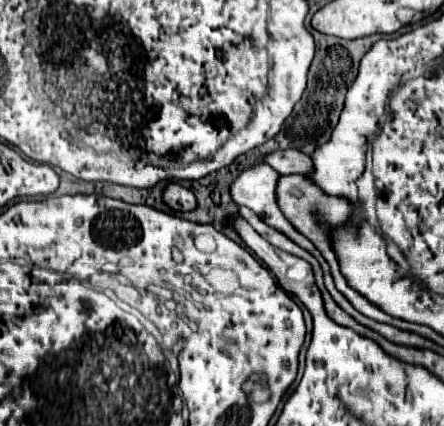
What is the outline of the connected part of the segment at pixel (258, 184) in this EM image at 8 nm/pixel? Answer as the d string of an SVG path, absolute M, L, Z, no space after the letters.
M267 163L255 165L255 167L251 167L251 169L245 169L245 171L239 173L239 177L233 181L233 185L231 185L231 197L233 197L233 201L235 201L237 205L245 205L245 207L253 209L267 225L271 225L271 227L275 227L277 231L285 233L285 235L287 235L289 239L293 239L297 245L301 245L303 249L307 249L309 253L313 253L313 255L317 257L317 261L321 263L323 273L329 273L329 265L327 265L327 261L321 257L321 253L317 251L317 247L315 247L307 237L301 237L301 233L297 233L297 229L293 229L293 225L289 225L289 221L285 221L285 217L281 217L281 209L277 209L277 199L275 199L275 185L277 185L279 177L281 177L281 175L279 175L275 169L271 169L271 165L267 165Z

